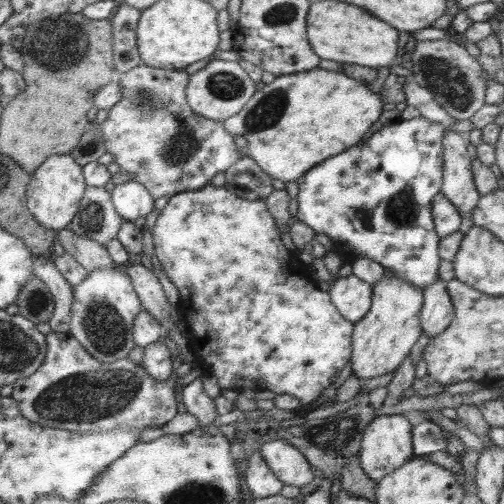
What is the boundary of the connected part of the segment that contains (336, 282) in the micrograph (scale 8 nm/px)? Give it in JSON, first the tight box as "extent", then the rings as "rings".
{"extent":[329,275,373,323],"rings":[[[354,275],[332,280],[329,295],[338,313],[356,323],[370,311],[373,286]]]}

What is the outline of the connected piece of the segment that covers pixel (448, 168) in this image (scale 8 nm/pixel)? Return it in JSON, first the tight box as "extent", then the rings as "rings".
{"extent":[441,129,481,218],"rings":[[[447,129],[443,136],[443,183],[441,192],[462,218],[471,217],[481,195],[474,184],[467,135]]]}

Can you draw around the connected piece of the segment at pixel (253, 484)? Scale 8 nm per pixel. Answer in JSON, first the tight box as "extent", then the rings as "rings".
{"extent":[244,448,285,499],"rings":[[[258,448],[249,451],[248,460],[250,467],[244,475],[248,492],[251,492],[255,499],[280,494],[280,490],[285,484],[274,476]]]}

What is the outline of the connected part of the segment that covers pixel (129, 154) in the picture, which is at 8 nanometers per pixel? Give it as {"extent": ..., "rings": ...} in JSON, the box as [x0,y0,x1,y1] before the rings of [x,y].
{"extent":[99,64,238,200],"rings":[[[140,64],[132,68],[132,70],[117,72],[116,81],[119,81],[119,88],[121,88],[121,97],[119,101],[108,109],[108,117],[106,120],[99,124],[99,130],[101,130],[101,140],[105,152],[110,152],[113,156],[113,162],[116,162],[120,166],[122,172],[130,172],[132,181],[136,181],[140,184],[144,184],[144,187],[148,190],[148,193],[156,200],[162,197],[172,197],[179,193],[187,191],[194,191],[202,189],[211,183],[215,174],[218,172],[225,172],[229,169],[238,159],[238,151],[236,151],[236,145],[234,143],[234,137],[226,132],[223,121],[210,121],[199,114],[196,114],[191,106],[188,104],[185,90],[189,81],[189,75],[184,69],[172,69],[148,66],[146,64]]]}

